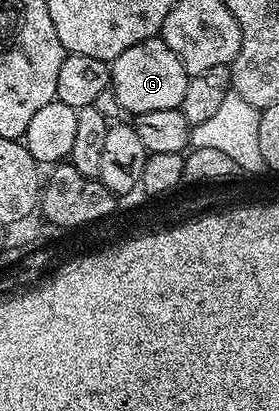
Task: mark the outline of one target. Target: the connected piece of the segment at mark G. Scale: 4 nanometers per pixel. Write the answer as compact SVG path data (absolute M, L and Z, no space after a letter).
M161 37L146 39L137 45L129 45L121 57L110 60L111 86L124 112L131 111L132 116L141 113L153 113L156 109L180 109L185 99L188 82L187 64L165 45Z

